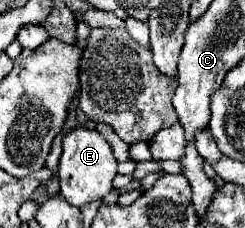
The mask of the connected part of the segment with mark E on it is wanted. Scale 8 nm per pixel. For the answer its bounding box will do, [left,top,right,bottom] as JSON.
[60,128,116,208]

